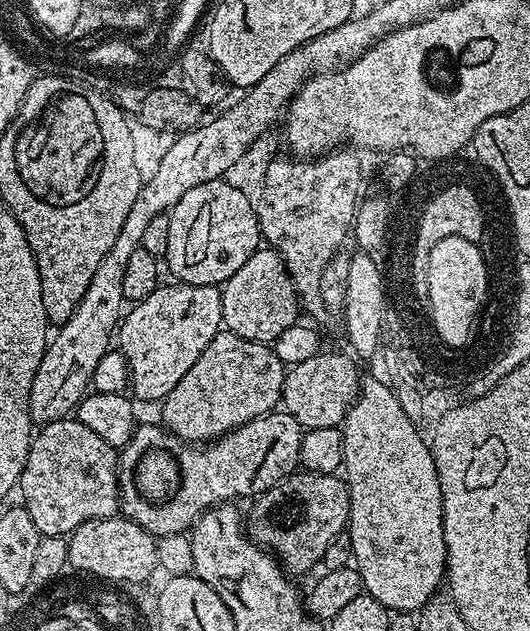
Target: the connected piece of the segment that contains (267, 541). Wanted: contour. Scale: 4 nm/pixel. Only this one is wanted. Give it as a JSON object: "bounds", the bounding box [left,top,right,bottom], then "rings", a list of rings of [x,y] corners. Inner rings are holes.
{"bounds":[243,471,349,573],"rings":[[[298,471],[284,477],[275,487],[271,487],[265,493],[258,493],[252,498],[249,514],[243,517],[245,532],[249,534],[249,540],[262,549],[268,549],[274,557],[278,558],[286,573],[309,573],[316,565],[320,566],[325,560],[327,547],[336,537],[346,532],[349,524],[349,486],[340,476],[331,473],[310,473]]]}

